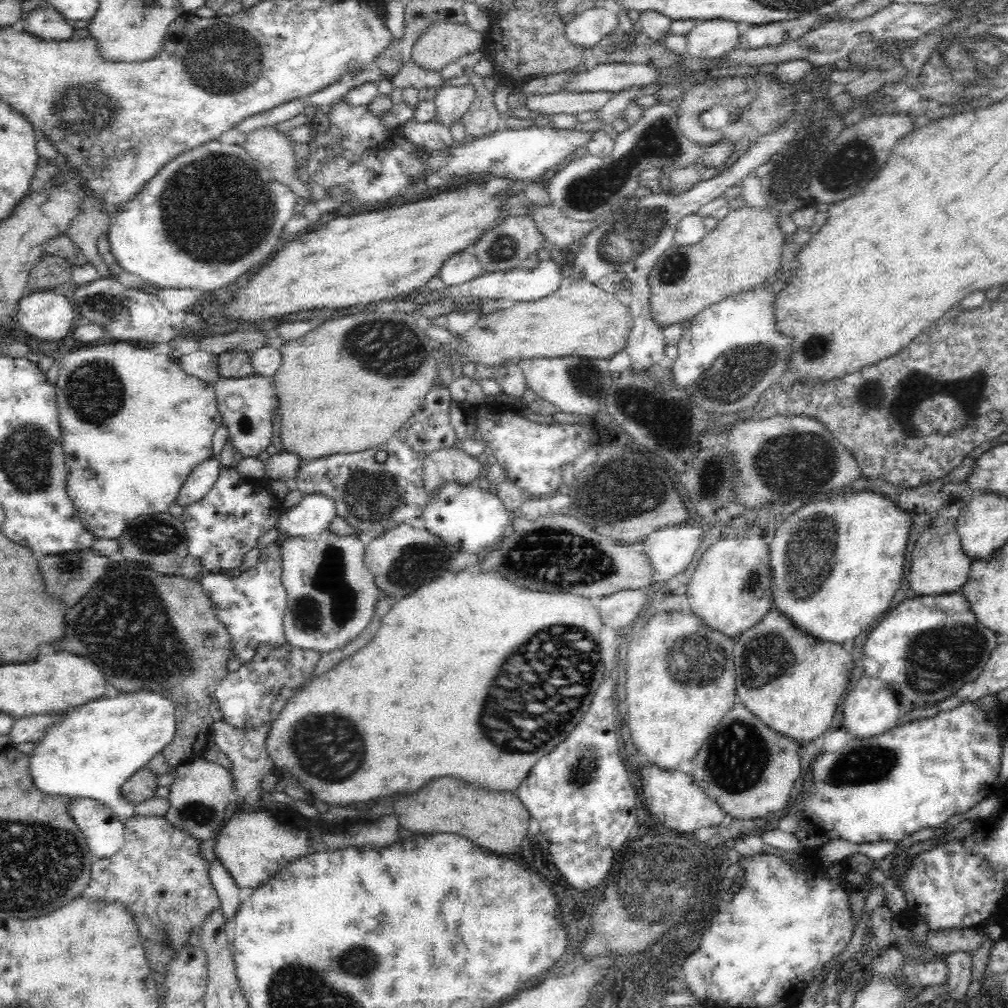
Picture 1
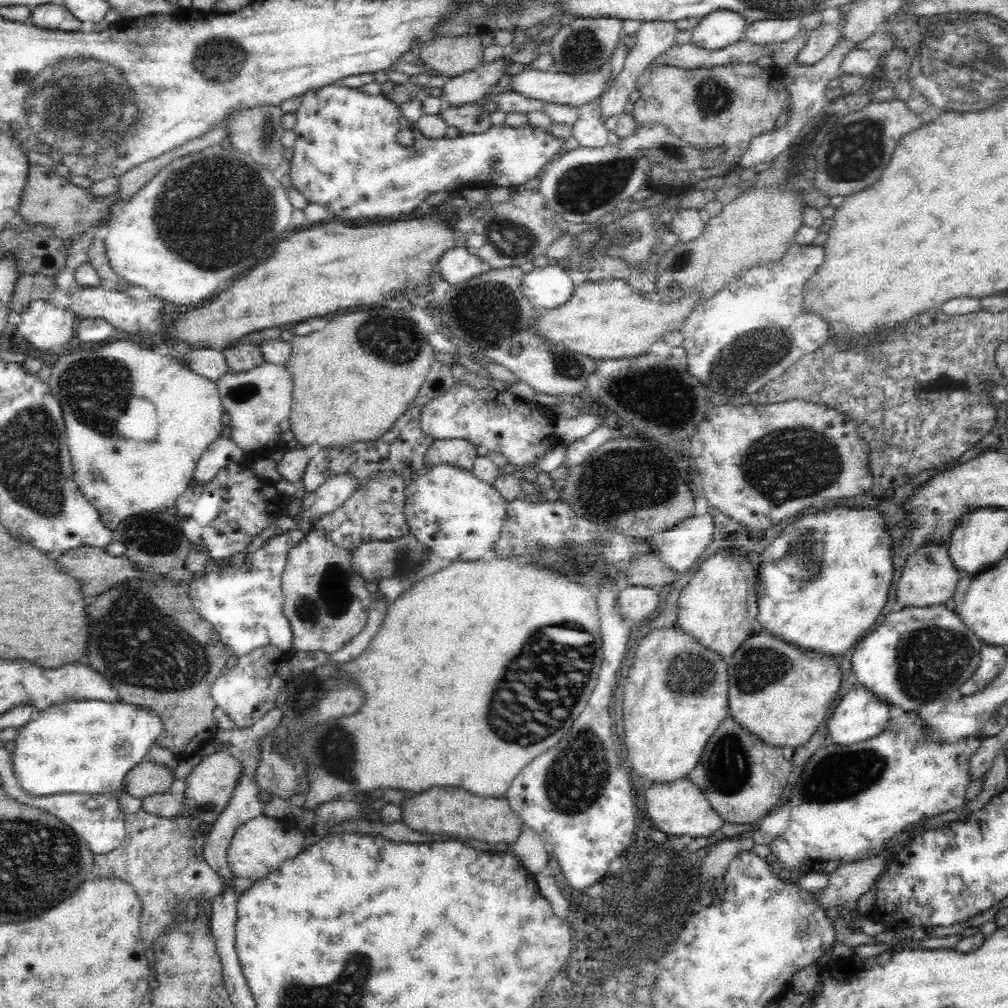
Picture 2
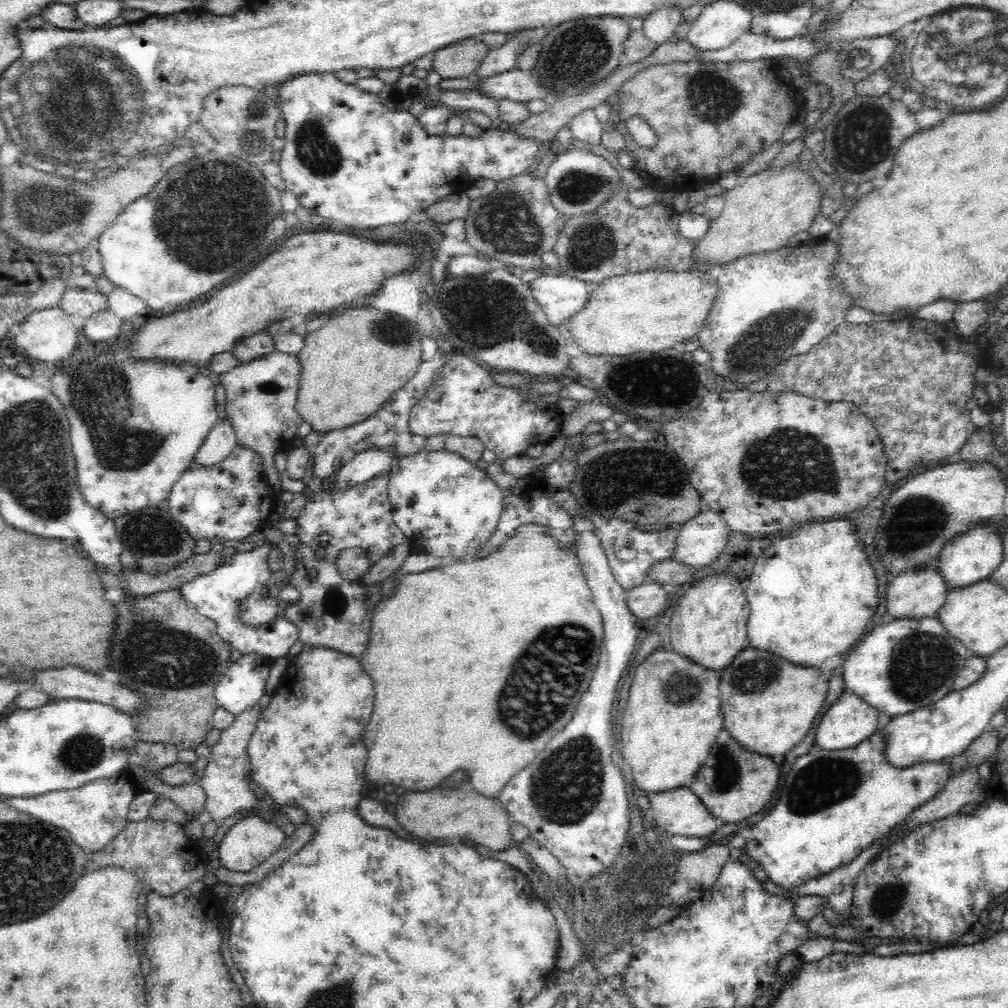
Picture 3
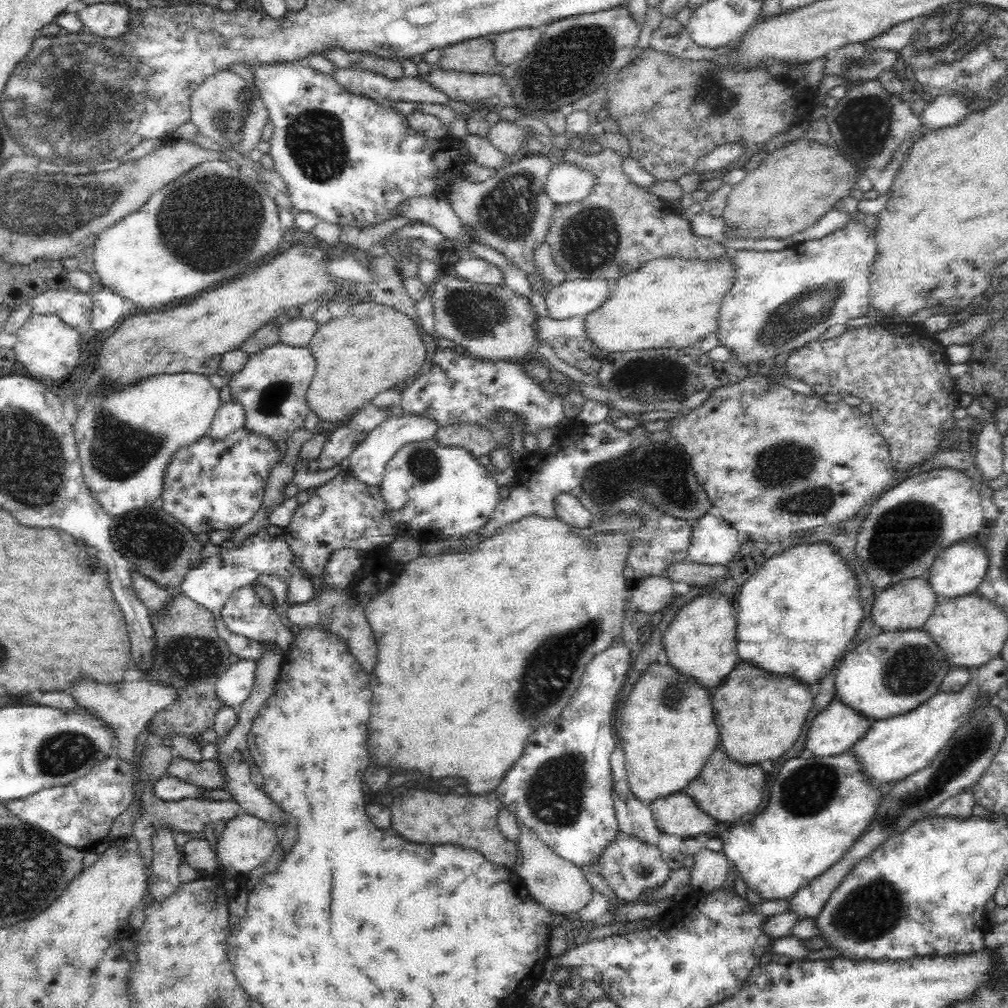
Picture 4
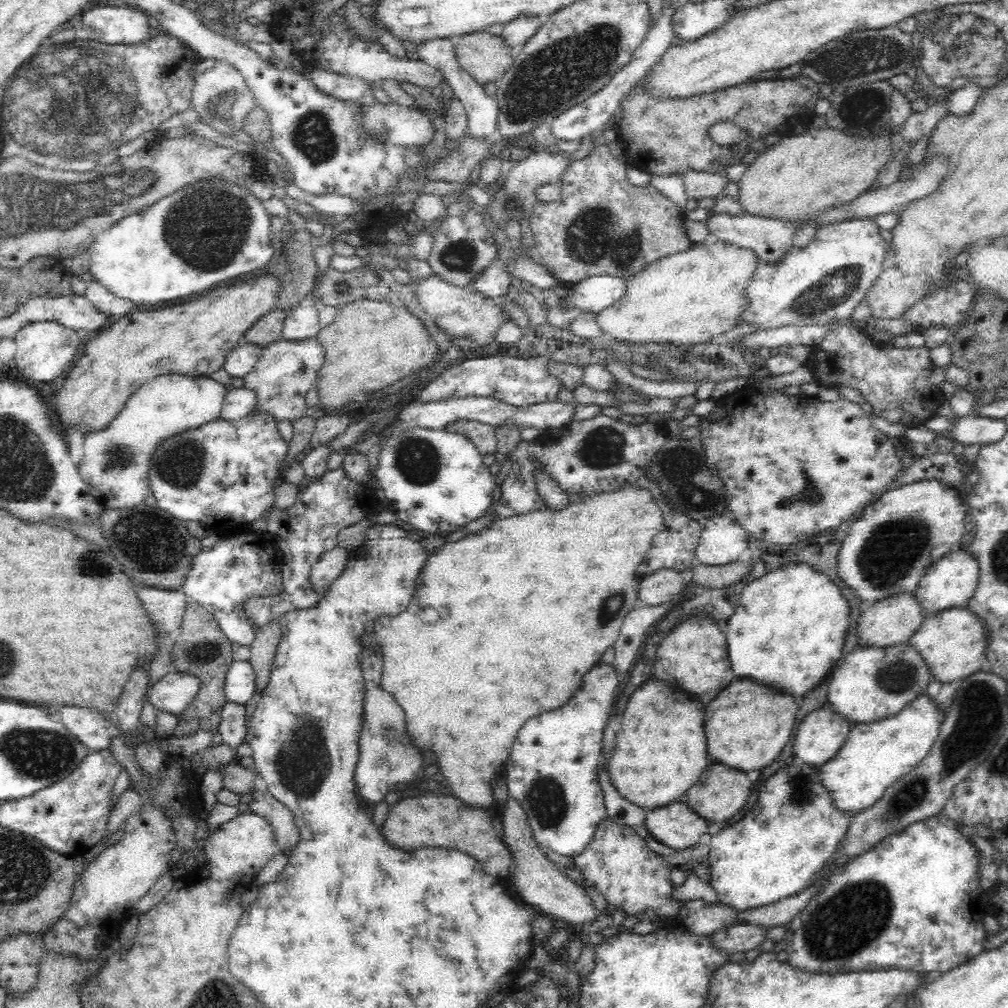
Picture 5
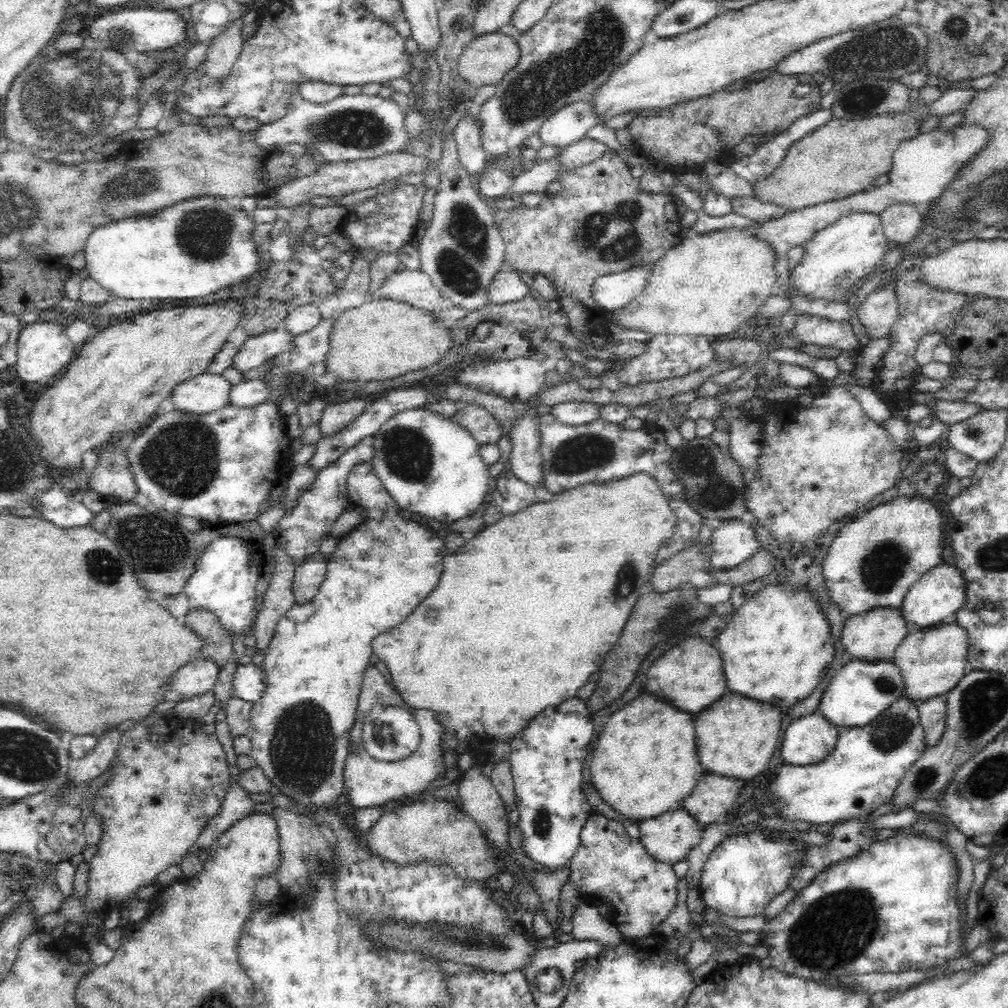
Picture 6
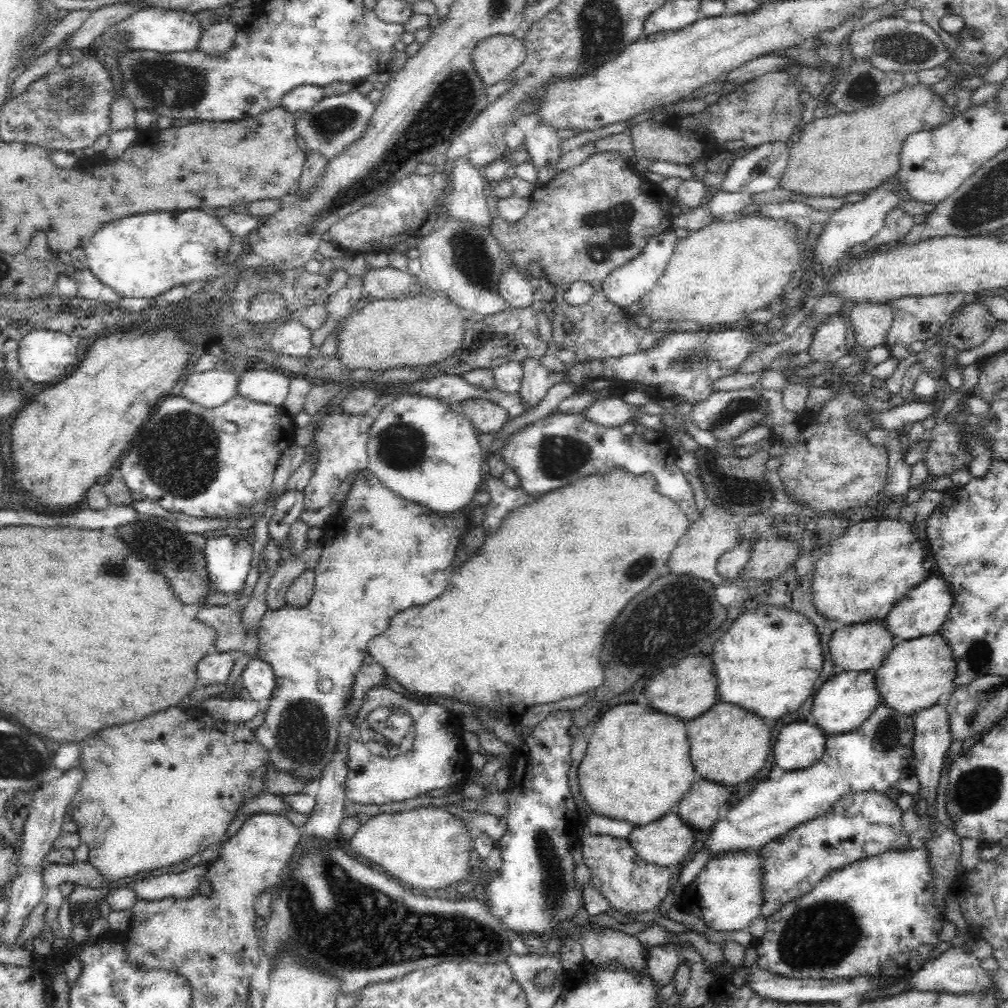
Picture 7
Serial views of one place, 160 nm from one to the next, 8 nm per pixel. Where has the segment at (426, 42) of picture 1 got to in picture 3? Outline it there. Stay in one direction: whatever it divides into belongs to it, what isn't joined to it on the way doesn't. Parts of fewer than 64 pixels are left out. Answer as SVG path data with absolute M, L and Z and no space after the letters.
M470 38L434 51L431 69L442 79L473 75L489 49L480 39Z

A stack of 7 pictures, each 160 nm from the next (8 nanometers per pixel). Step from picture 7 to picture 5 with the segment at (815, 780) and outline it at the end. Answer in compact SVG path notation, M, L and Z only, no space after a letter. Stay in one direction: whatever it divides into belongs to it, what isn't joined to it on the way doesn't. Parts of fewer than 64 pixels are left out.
M920 695L907 704L906 708L894 713L894 716L887 716L873 723L855 723L838 754L826 761L815 772L816 781L823 784L828 798L831 799L831 808L841 811L844 815L854 816L857 812L868 808L870 804L874 804L874 800L880 799L886 788L894 784L894 781L902 775L912 772L928 756L938 738L946 712L947 710L939 710L937 704L932 702L928 695Z

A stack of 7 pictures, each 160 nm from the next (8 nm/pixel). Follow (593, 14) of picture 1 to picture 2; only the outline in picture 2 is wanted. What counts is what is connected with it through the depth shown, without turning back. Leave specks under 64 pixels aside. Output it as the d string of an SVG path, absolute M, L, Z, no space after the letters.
M583 18L572 20L553 36L550 53L553 55L553 71L558 73L582 75L609 64L612 52L623 35L622 19L616 18Z

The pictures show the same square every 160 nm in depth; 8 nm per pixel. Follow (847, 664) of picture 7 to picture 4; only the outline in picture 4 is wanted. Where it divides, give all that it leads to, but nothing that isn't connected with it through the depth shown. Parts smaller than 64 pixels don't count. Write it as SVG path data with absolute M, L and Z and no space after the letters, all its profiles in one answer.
M927 575L916 579L900 580L900 582L892 584L876 595L877 597L871 610L872 619L874 619L874 623L876 623L879 630L886 632L922 628L941 601L931 587Z

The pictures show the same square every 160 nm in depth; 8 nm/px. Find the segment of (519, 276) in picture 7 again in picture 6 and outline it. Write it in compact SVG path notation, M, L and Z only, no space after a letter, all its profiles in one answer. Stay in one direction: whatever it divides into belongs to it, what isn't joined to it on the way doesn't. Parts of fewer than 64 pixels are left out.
M504 267L494 274L486 291L488 291L489 302L495 305L516 302L528 294L534 294L533 290L520 279L516 271L507 270Z

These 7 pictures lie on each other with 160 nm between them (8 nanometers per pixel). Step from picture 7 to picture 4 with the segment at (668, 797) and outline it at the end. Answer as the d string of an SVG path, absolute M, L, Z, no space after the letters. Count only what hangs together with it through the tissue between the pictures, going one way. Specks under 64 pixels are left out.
M658 660L646 667L624 700L620 736L624 740L624 764L631 791L638 800L662 799L684 789L700 774L714 748L720 744L719 730L714 718L712 690L699 686L694 678L679 674L668 662Z

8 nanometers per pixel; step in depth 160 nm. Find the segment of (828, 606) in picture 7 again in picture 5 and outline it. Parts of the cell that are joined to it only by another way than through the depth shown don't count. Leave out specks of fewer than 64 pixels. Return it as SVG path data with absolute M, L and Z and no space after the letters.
M938 479L922 480L895 490L886 490L860 513L856 524L850 522L846 525L850 530L846 532L837 560L839 583L852 588L866 607L898 592L915 591L927 568L959 547L965 539L967 531L964 525L968 521L968 514L965 499L960 497L954 487L948 487Z

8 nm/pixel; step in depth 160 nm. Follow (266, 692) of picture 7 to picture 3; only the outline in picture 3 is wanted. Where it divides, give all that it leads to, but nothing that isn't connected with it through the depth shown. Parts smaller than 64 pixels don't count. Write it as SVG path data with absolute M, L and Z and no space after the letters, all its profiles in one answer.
M242 654L230 663L214 688L219 706L238 716L258 705L258 700L266 694L266 682L273 663L272 657L260 654Z

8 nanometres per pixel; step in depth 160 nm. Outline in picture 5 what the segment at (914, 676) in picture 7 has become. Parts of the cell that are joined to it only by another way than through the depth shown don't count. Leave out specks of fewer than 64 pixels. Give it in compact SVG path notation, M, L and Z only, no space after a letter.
M966 605L926 617L908 643L922 655L923 662L931 671L931 679L934 678L940 683L959 683L982 670L984 662L987 662L987 629L982 620L978 620L978 616Z

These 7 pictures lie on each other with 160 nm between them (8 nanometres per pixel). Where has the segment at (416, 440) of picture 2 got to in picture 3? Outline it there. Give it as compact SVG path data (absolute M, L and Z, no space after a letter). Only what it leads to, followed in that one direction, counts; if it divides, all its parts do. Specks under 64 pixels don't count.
M421 335L421 348L423 362L418 368L418 373L411 378L408 384L399 389L398 393L394 393L378 412L372 414L366 420L359 421L358 424L349 425L343 429L334 429L319 438L313 458L312 471L314 477L326 482L336 474L338 469L365 450L382 449L390 451L393 462L407 454L419 453L424 450L424 448L419 449L412 440L413 434L409 429L411 409L422 400L427 389L436 380L436 375L446 366L448 356L443 356L438 351L437 338L428 338L428 336Z

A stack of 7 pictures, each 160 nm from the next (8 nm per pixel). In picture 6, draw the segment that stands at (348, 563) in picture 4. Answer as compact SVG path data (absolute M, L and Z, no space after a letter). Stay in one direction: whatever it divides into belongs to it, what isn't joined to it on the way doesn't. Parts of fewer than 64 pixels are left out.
M319 550L306 557L306 562L296 568L296 578L293 578L293 593L295 602L304 604L310 602L319 593L320 585L327 573L327 559Z

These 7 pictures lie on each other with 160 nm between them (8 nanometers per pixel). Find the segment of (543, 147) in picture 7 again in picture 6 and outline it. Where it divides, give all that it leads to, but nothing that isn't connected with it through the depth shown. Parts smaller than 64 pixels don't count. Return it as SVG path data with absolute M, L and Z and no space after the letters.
M583 99L566 105L549 116L537 133L540 134L544 145L564 149L582 140L592 128L602 124L603 120L591 111L590 103Z

